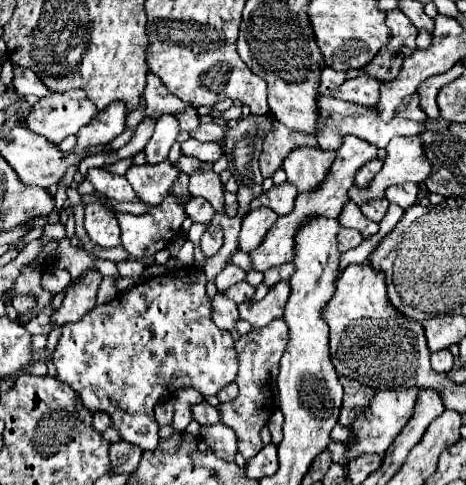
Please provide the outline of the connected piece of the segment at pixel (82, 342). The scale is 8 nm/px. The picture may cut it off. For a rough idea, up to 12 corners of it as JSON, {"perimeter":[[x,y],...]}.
{"perimeter":[[206,275],[142,279],[76,323],[56,377],[152,451],[154,405],[238,373]]}

